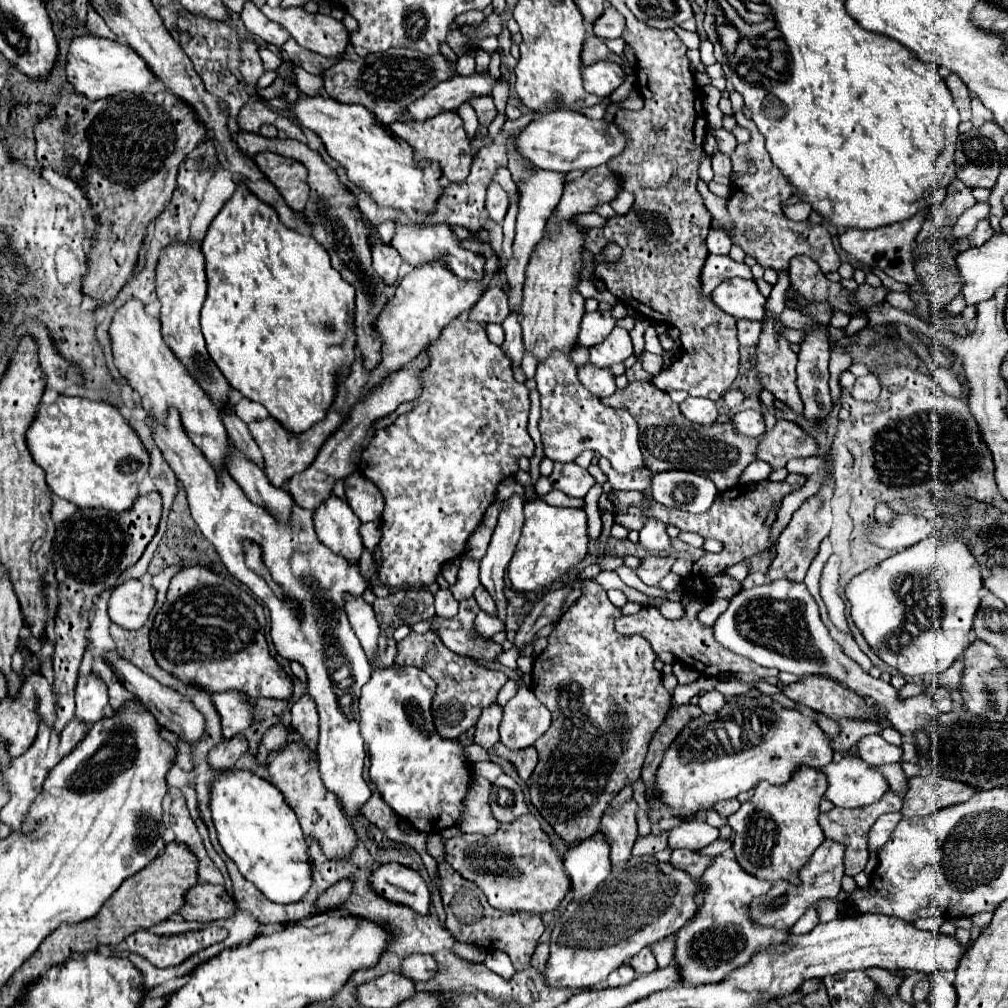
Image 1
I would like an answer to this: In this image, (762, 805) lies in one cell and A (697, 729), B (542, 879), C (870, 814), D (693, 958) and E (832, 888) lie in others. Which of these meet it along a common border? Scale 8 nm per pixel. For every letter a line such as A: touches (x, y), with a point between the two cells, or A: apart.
A: touches (788, 779)
B: apart
C: touches (820, 826)
D: touches (750, 873)
E: touches (801, 869)

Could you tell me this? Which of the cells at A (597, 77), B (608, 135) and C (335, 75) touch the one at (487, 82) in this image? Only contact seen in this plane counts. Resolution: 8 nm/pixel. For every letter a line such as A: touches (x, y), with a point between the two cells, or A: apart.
A: apart
B: apart
C: touches (422, 95)

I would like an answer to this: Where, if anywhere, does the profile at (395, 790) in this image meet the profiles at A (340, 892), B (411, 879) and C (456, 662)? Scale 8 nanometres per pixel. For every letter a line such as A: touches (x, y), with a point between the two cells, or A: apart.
A: apart
B: apart
C: touches (431, 700)

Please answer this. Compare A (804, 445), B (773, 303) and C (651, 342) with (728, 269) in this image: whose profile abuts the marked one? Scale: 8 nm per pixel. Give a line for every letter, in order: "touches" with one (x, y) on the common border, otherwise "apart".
A: apart
B: apart
C: apart

